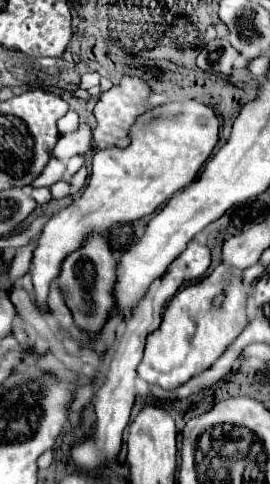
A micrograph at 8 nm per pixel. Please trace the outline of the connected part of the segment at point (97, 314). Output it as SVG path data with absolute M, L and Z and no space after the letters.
M90 234L90 238L86 238L86 242L82 242L78 250L74 250L74 254L68 254L64 258L58 284L64 292L64 300L68 308L74 314L76 324L82 330L88 330L90 334L94 334L100 330L102 322L106 320L108 310L114 306L114 300L112 300L112 286L116 280L114 276L116 276L116 260L110 252L110 246L104 234Z

